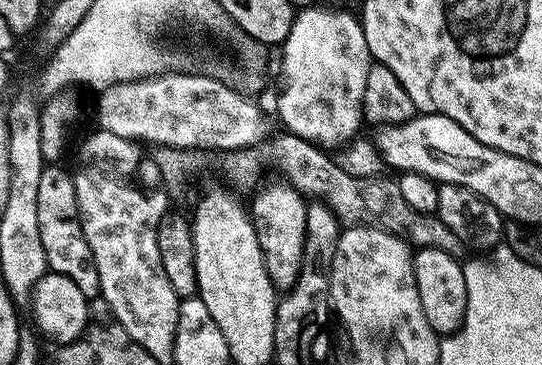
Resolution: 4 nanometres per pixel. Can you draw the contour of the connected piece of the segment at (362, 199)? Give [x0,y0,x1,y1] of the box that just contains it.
[256,132,457,254]

